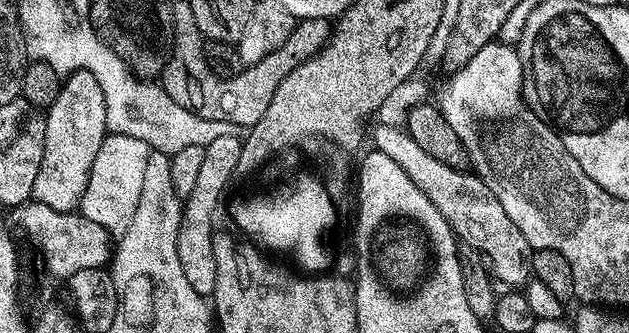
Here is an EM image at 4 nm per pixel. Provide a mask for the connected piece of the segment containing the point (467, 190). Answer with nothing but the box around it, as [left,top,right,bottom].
[374,124,532,286]

